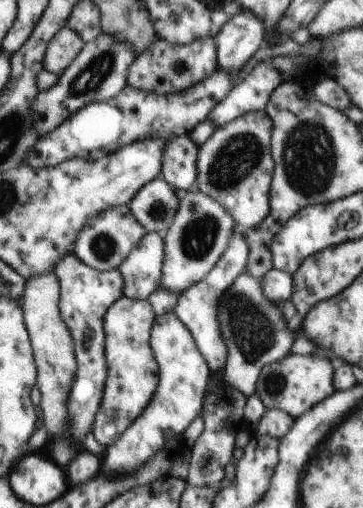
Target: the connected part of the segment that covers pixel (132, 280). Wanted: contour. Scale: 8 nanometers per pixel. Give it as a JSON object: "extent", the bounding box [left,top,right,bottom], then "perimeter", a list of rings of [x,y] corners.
{"extent":[118,233,164,300],"perimeter":[[[146,233],[118,269],[123,277],[123,296],[147,300],[160,287],[164,255],[163,236]]]}

